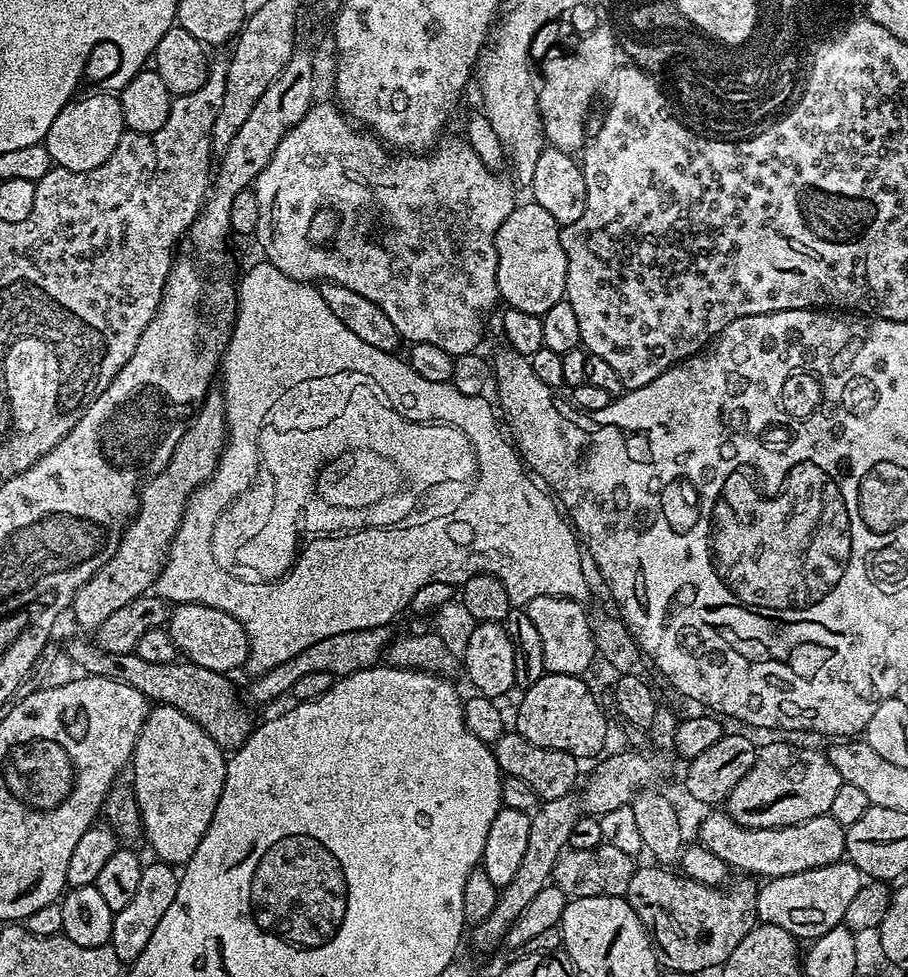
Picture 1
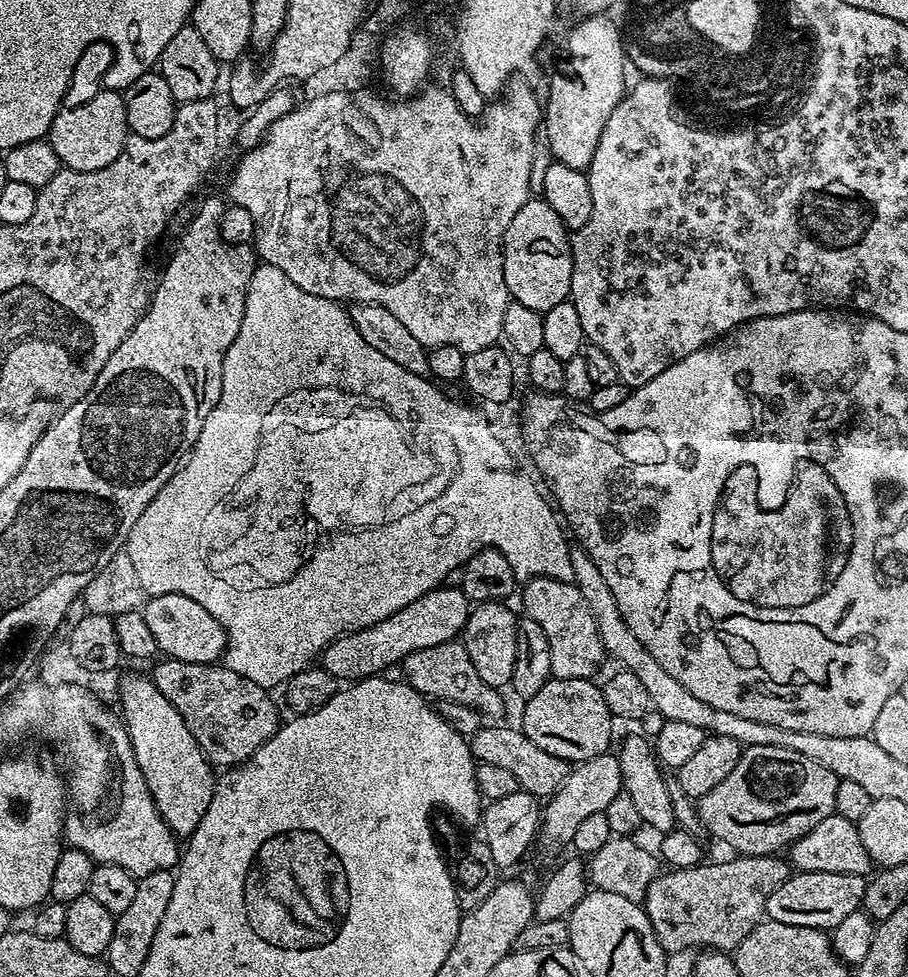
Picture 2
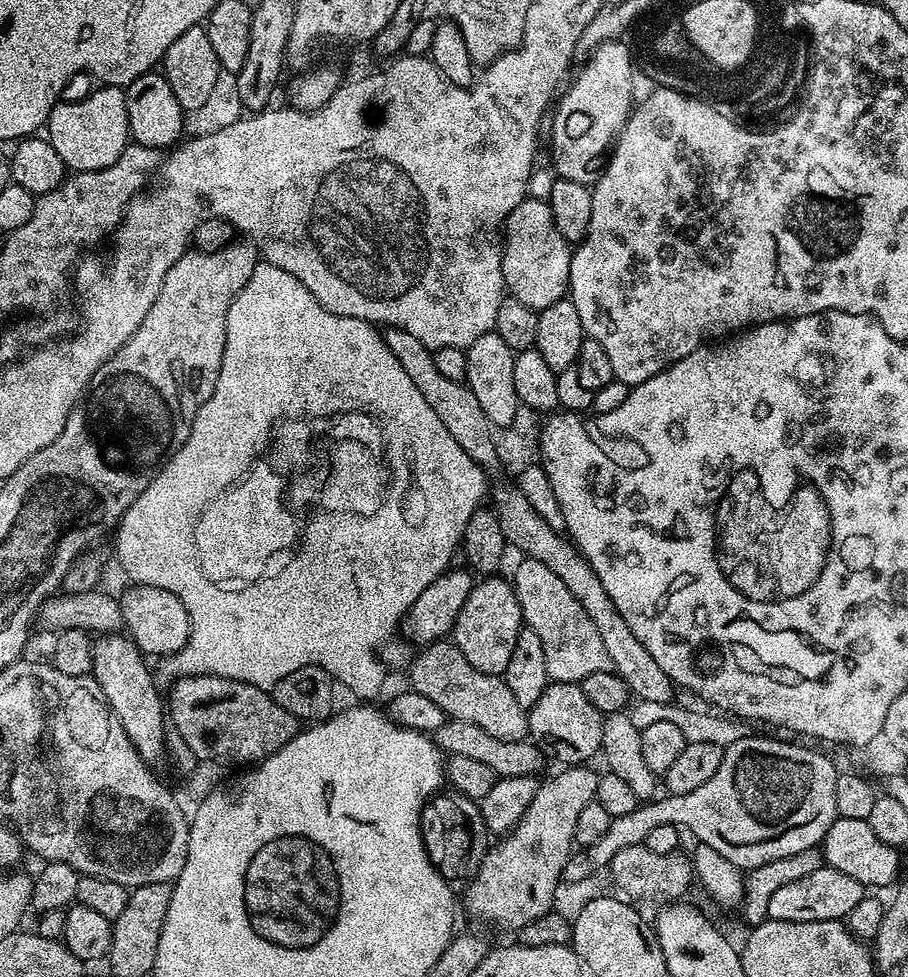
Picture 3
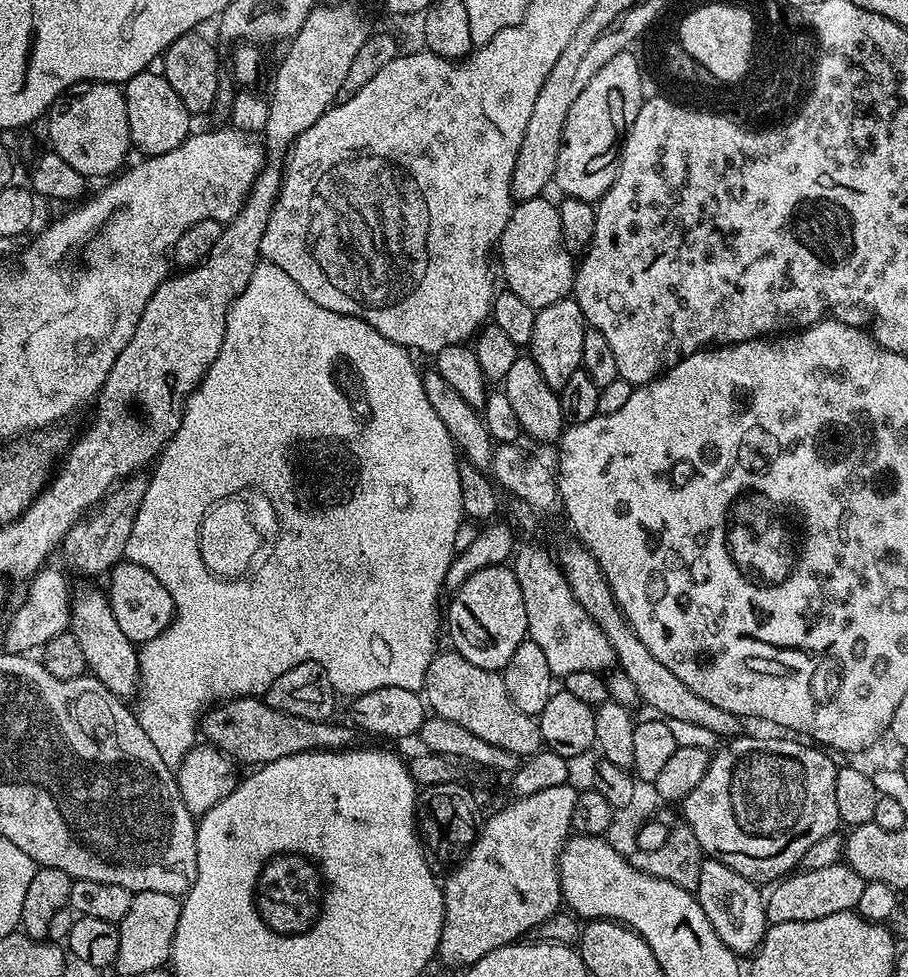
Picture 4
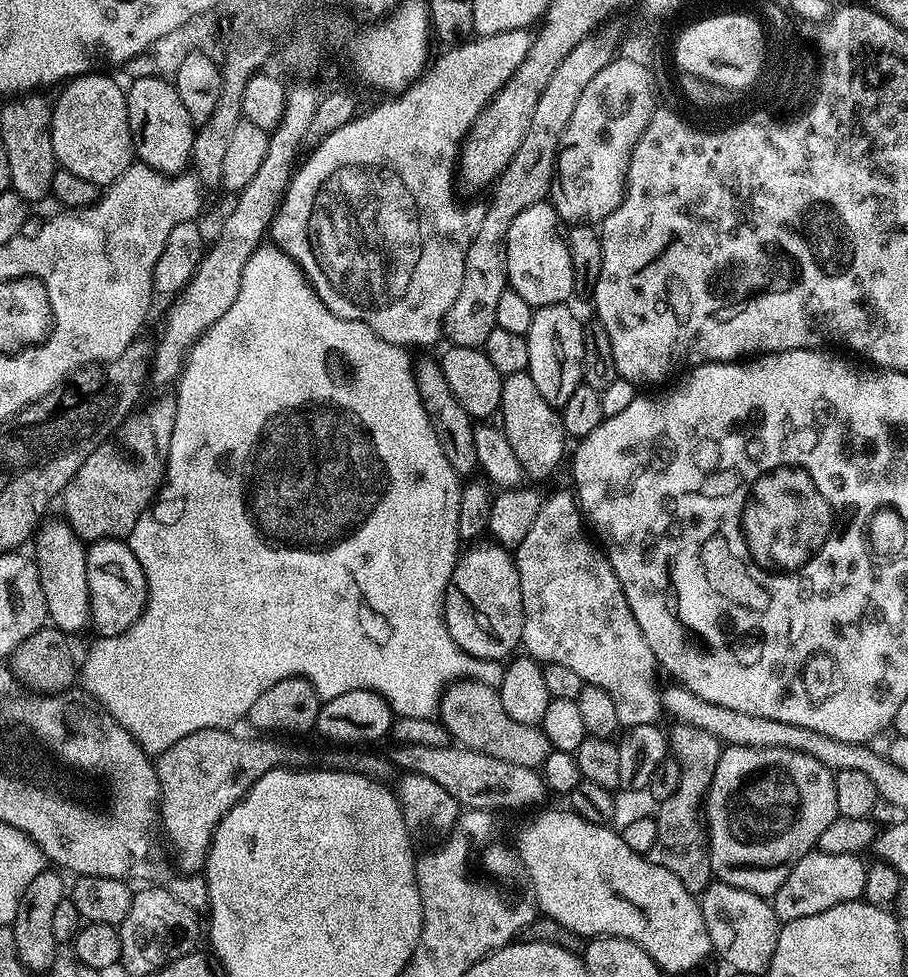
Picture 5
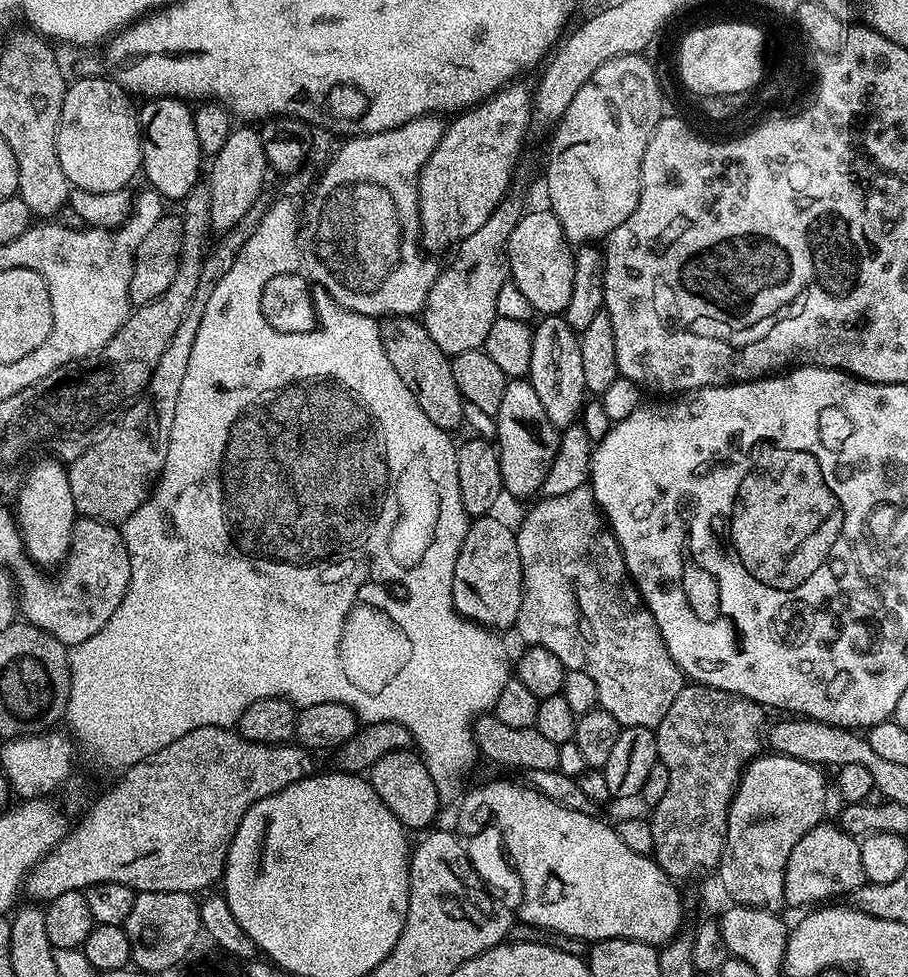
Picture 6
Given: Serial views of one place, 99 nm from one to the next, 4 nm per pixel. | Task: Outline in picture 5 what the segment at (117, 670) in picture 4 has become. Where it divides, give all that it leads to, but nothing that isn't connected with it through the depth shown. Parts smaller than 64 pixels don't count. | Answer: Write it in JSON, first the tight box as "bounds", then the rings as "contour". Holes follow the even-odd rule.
{"bounds":[34,522,92,634],"contour":[[[66,522],[59,523],[48,525],[45,523],[35,533],[36,552],[34,551],[34,559],[36,568],[40,571],[40,581],[46,598],[49,621],[61,632],[75,634],[75,632],[82,631],[84,627],[87,629],[92,618],[90,594],[86,582],[88,553],[85,541],[77,536],[76,531]]]}

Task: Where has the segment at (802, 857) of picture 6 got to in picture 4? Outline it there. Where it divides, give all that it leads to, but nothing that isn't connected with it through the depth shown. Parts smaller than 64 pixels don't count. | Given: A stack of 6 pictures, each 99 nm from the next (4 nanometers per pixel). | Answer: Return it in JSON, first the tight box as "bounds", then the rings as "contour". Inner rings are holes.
{"bounds":[764,862,866,925],"contour":[[[844,862],[825,866],[823,870],[793,871],[773,887],[777,888],[772,893],[767,893],[764,901],[767,923],[774,925],[782,922],[810,922],[826,918],[830,914],[851,912],[858,906],[858,898],[862,898],[865,883],[866,881]]]}

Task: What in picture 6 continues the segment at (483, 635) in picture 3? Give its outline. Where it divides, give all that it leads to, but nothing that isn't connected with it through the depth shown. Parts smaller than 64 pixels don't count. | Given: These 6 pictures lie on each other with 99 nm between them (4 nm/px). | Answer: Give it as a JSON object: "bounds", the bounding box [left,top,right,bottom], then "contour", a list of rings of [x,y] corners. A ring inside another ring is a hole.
{"bounds":[452,514,523,630],"contour":[[[496,514],[475,517],[454,562],[452,597],[457,612],[489,630],[512,630],[516,627],[523,593],[522,562],[513,525],[503,524]]]}

